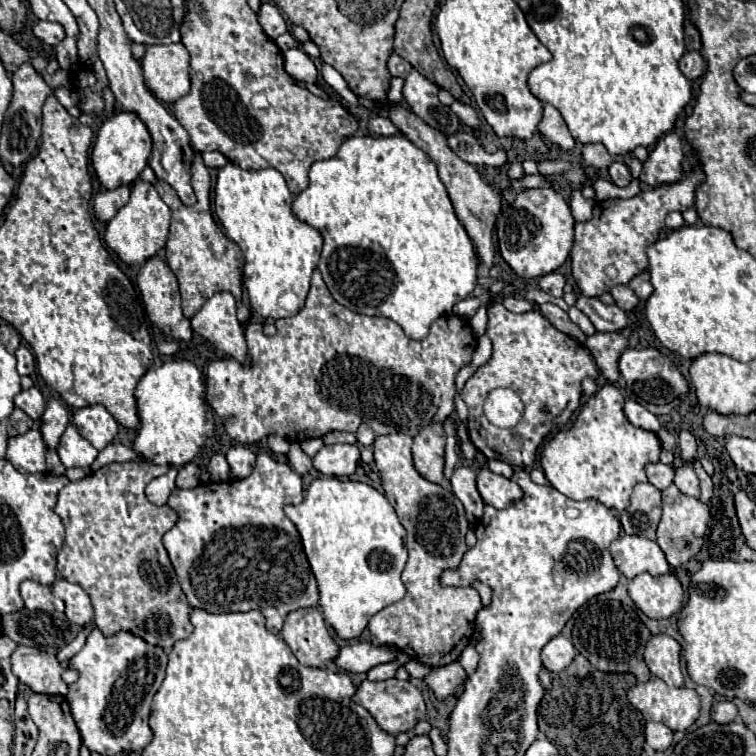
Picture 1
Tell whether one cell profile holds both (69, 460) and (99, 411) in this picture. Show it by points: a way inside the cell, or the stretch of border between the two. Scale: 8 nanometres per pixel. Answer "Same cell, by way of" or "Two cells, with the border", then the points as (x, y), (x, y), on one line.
Two cells, with the border (71, 422), (79, 431), (79, 434), (99, 451)

